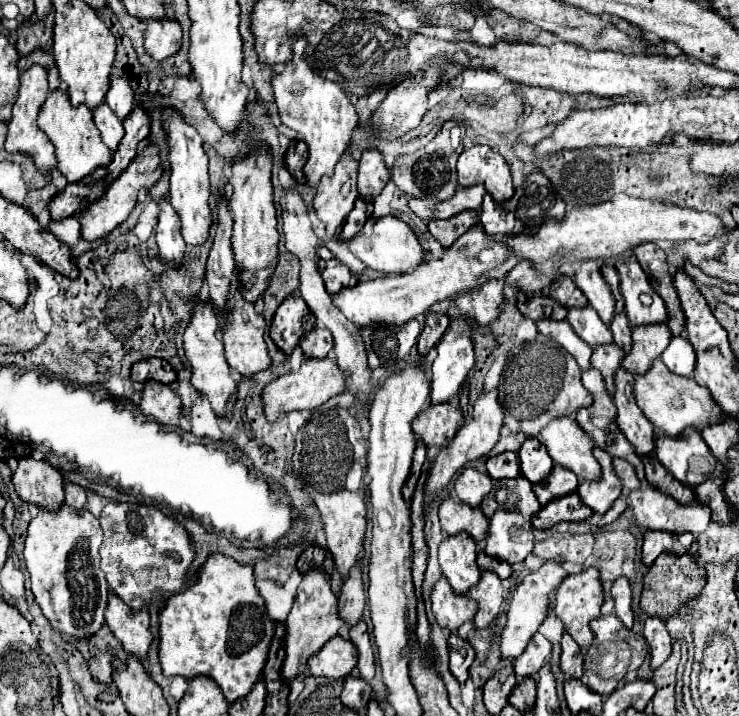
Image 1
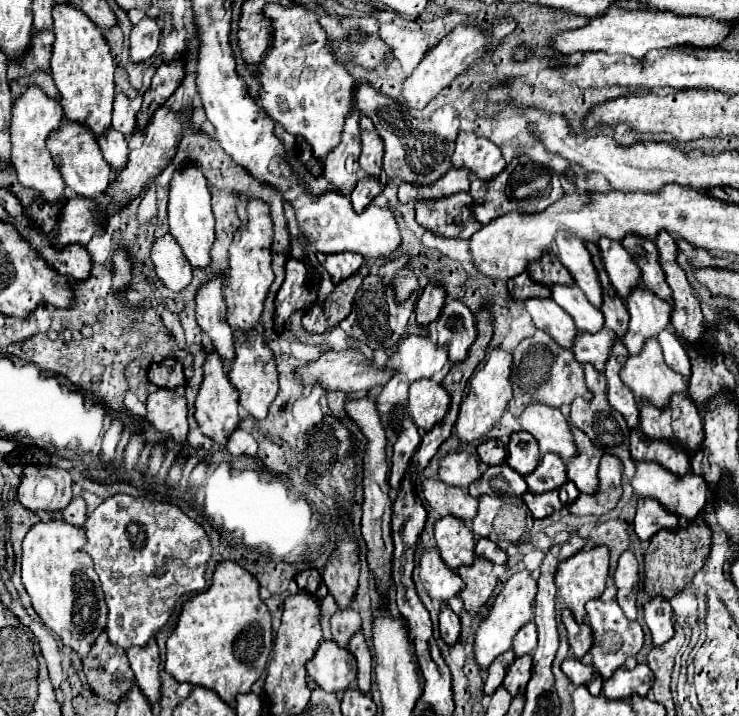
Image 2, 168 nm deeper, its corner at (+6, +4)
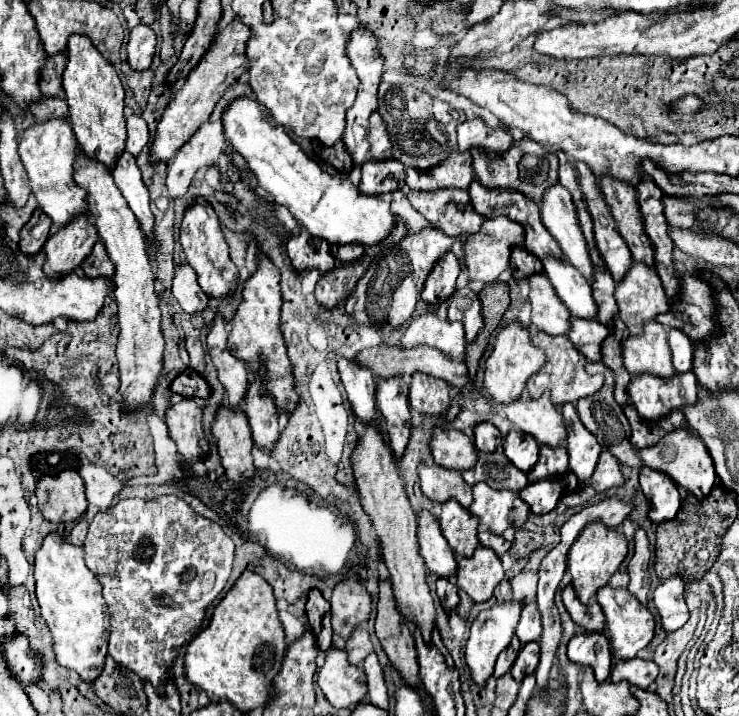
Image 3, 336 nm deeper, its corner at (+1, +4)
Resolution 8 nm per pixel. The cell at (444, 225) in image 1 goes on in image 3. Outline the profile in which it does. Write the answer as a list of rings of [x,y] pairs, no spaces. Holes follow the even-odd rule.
[[[441,188],[433,192],[411,190],[407,198],[433,228],[443,230],[447,236],[477,232],[485,220],[475,212],[469,192],[461,188]]]

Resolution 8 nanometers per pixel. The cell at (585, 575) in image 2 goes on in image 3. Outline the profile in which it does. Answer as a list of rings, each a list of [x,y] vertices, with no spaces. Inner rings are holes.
[[[595,520],[591,524],[587,524],[587,528],[581,530],[581,534],[577,536],[575,544],[569,550],[569,562],[567,568],[573,576],[573,588],[577,592],[577,598],[587,604],[589,598],[609,582],[609,578],[613,576],[613,572],[619,568],[619,564],[625,560],[627,554],[627,538],[623,534],[619,534],[615,528],[605,526],[601,520]]]

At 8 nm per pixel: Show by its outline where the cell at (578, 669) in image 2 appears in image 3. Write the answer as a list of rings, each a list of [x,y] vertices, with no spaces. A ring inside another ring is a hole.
[[[577,632],[569,642],[569,658],[575,664],[593,666],[597,662],[599,652],[609,652],[609,638],[605,632]]]

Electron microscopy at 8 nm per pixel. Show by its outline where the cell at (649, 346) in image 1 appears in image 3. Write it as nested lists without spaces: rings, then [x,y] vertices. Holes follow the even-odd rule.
[[[633,262],[625,278],[617,282],[615,300],[619,306],[619,316],[631,336],[641,334],[643,324],[653,320],[657,314],[669,312],[669,300],[661,278],[655,268],[641,262]]]

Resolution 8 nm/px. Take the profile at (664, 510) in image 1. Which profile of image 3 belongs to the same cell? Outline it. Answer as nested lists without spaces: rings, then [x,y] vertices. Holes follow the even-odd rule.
[[[675,428],[665,438],[661,438],[657,444],[643,448],[639,456],[645,466],[669,474],[677,482],[677,486],[695,494],[699,500],[705,498],[715,484],[713,460],[709,456],[709,450],[705,448],[705,442],[697,436],[697,432],[693,432],[693,428]]]

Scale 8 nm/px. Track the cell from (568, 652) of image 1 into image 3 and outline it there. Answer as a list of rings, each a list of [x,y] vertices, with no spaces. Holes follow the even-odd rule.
[[[565,586],[563,588],[563,604],[567,608],[567,612],[571,614],[571,618],[585,628],[587,632],[603,632],[605,628],[605,616],[601,612],[601,606],[591,600],[589,604],[581,604],[577,600],[577,594],[573,592],[573,586]]]

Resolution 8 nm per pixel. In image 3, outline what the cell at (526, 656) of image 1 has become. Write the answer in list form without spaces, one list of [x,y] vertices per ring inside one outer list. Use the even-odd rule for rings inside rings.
[[[529,602],[523,606],[521,620],[517,624],[517,636],[521,644],[529,644],[541,638],[541,614],[537,610],[535,602]]]

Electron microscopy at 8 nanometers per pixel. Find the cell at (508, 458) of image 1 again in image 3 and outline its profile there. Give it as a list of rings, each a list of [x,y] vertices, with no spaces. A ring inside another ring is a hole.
[[[479,422],[473,426],[473,442],[479,452],[495,452],[497,446],[501,446],[503,436],[493,424]]]

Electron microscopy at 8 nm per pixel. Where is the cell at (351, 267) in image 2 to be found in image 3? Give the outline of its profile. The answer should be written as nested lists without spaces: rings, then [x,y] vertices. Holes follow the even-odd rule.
[[[333,244],[331,246],[331,254],[339,260],[339,262],[353,262],[359,260],[363,256],[365,248],[361,248],[361,244]]]

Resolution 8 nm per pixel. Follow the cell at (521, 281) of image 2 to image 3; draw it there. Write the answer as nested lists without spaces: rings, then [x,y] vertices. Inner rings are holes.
[[[515,248],[511,256],[511,268],[513,268],[513,278],[527,278],[535,272],[541,272],[541,260],[537,256],[531,256],[529,250]]]

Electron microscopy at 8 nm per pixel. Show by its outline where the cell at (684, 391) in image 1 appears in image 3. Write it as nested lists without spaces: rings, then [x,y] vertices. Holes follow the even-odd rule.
[[[655,320],[645,322],[641,336],[629,336],[621,342],[623,362],[631,376],[641,372],[671,378],[675,368],[671,364],[671,350],[667,344],[667,328]]]

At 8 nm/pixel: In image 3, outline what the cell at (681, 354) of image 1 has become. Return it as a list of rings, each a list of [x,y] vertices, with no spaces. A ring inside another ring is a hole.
[[[671,328],[669,332],[669,346],[673,354],[673,366],[677,372],[689,372],[693,368],[693,342],[685,332]]]

